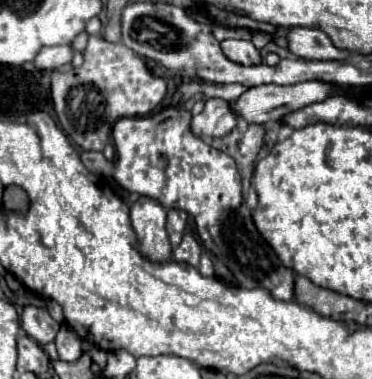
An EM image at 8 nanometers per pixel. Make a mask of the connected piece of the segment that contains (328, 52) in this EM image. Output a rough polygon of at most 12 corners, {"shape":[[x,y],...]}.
{"shape":[[290,28],[288,50],[304,60],[340,60],[322,30]]}

